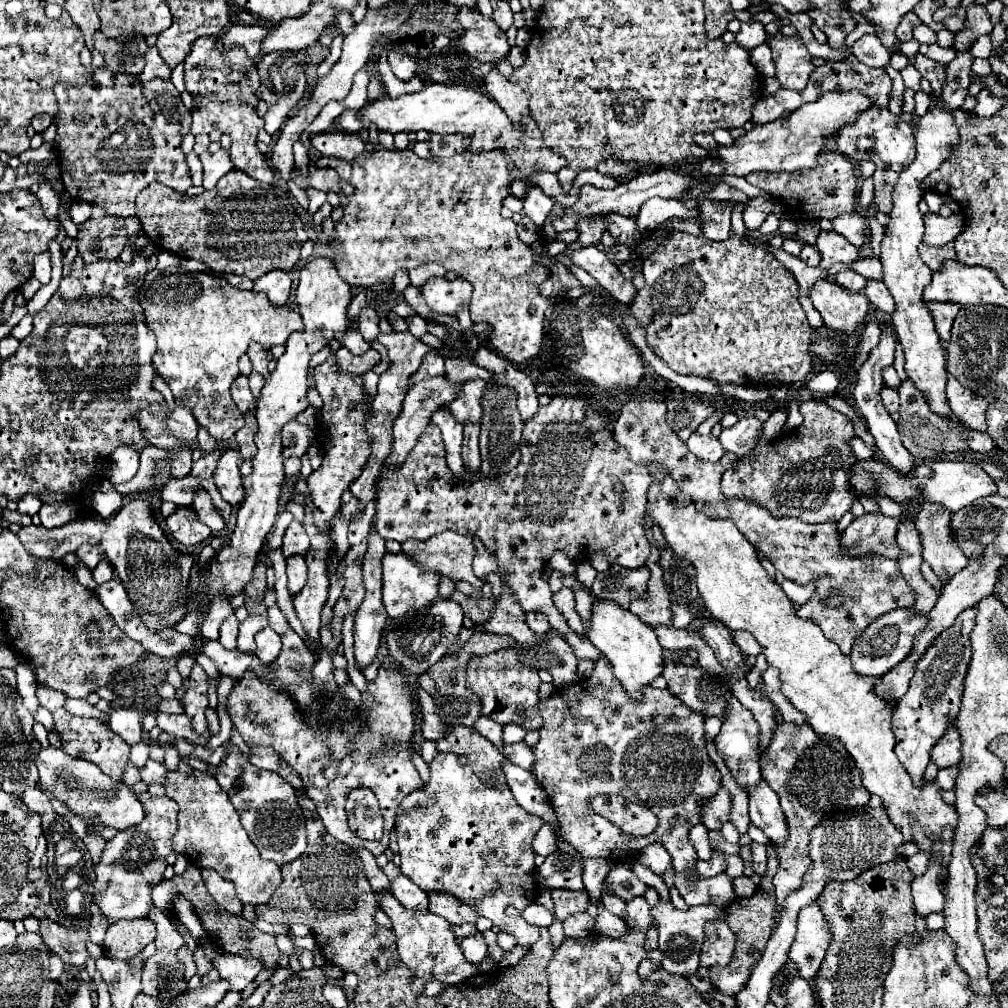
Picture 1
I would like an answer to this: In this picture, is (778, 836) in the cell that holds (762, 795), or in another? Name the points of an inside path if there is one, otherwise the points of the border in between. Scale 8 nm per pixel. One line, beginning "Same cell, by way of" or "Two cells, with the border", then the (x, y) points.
Same cell, by way of (770, 816)

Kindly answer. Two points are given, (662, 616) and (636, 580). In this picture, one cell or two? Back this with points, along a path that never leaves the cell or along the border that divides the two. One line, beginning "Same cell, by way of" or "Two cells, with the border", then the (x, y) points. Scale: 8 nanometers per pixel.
Two cells, with the border (645, 566), (650, 570), (651, 573), (650, 578), (648, 579), (647, 592)

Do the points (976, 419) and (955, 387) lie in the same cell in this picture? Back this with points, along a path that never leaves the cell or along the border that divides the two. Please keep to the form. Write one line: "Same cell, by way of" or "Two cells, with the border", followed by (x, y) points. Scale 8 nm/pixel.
Same cell, by way of (960, 405)

